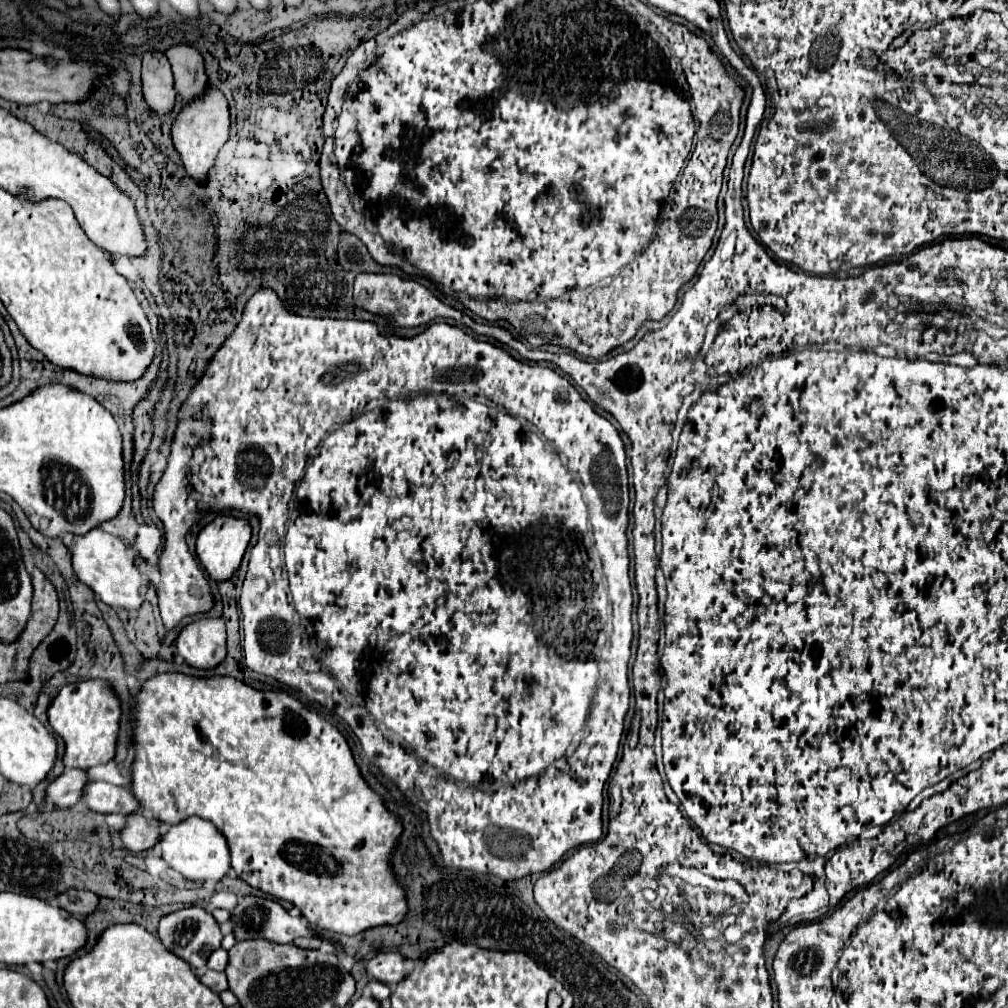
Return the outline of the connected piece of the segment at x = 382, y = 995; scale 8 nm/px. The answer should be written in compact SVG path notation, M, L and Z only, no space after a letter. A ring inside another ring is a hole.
M371 979L371 981L369 981L369 987L371 987L371 993L373 993L373 997L375 997L377 1001L385 1001L385 999L389 999L389 995L391 995L391 987L389 987L387 983L377 981L377 979Z

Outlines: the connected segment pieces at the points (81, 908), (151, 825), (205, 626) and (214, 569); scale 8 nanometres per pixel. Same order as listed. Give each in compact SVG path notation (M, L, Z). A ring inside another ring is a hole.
M69 889L67 893L59 895L57 897L57 903L69 911L71 915L79 917L79 919L85 919L87 915L91 915L95 909L97 909L97 903L99 903L99 897L91 891L77 891L77 889Z
M143 813L127 817L127 827L121 831L121 839L129 851L147 851L159 843L159 821Z
M199 619L187 627L177 637L177 651L187 665L197 669L217 667L225 655L225 621L219 619Z
M217 515L211 523L207 523L197 535L197 557L207 569L209 577L215 579L217 583L229 579L237 571L243 559L243 553L249 545L249 539L251 539L251 525L247 519L237 519L231 515Z

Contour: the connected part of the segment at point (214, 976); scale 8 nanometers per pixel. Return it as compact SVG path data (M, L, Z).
M207 971L207 973L201 977L201 983L203 983L205 987L209 987L211 991L215 991L215 993L221 993L221 991L225 991L225 989L229 987L225 973L219 973L219 971Z

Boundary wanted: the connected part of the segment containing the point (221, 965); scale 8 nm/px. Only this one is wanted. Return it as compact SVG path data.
M225 949L213 951L213 955L207 961L207 967L209 969L225 969L225 965L227 965L227 951Z

